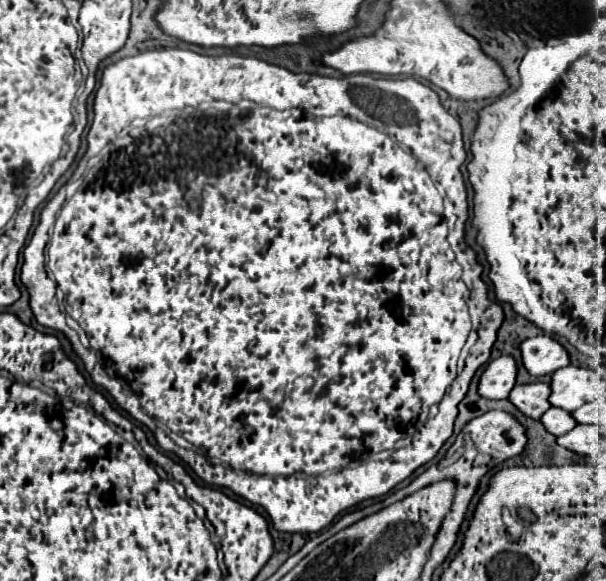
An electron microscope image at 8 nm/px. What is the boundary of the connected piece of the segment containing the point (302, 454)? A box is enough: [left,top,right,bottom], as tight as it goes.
[21,48,503,532]

